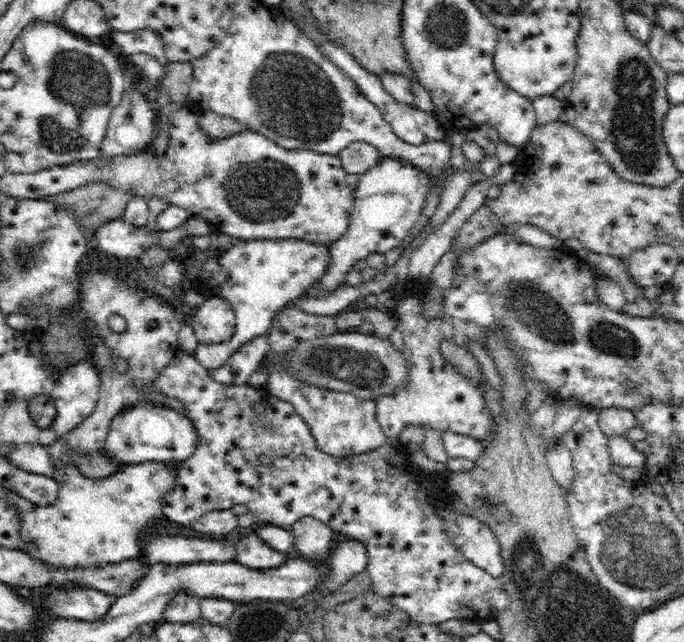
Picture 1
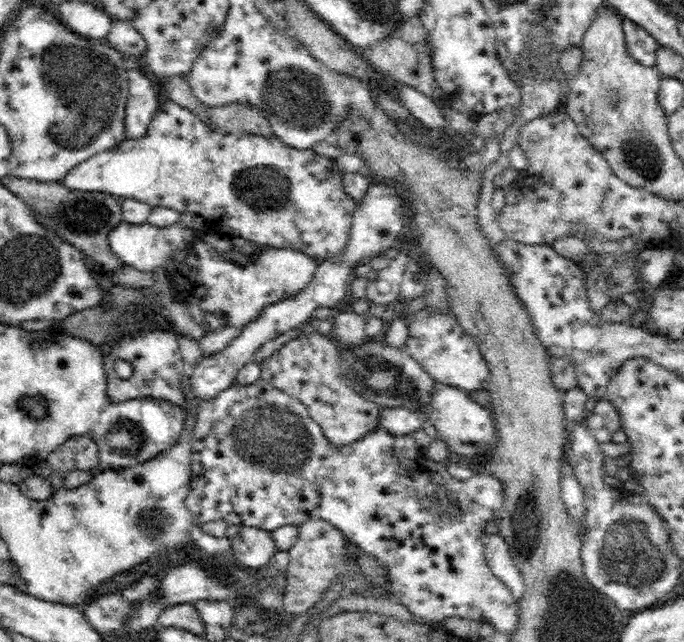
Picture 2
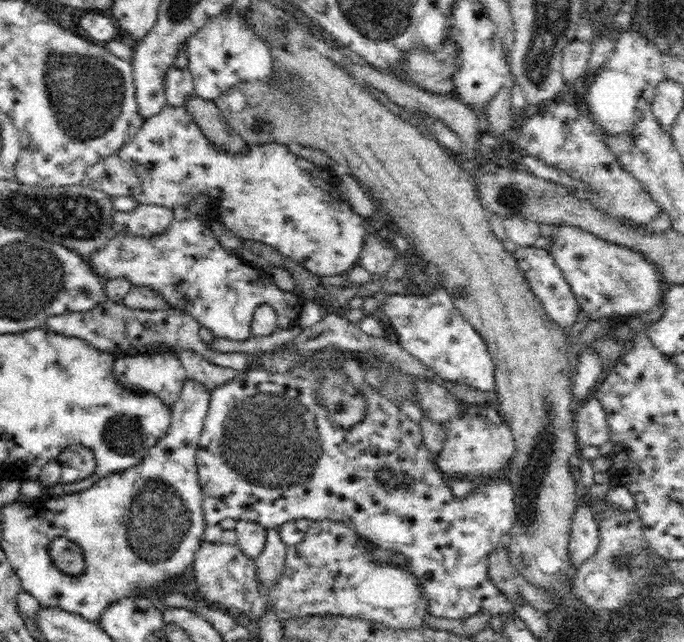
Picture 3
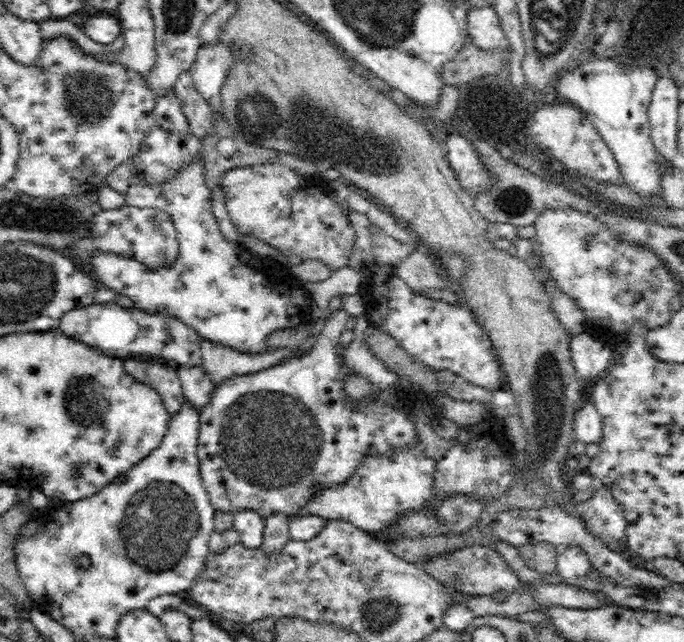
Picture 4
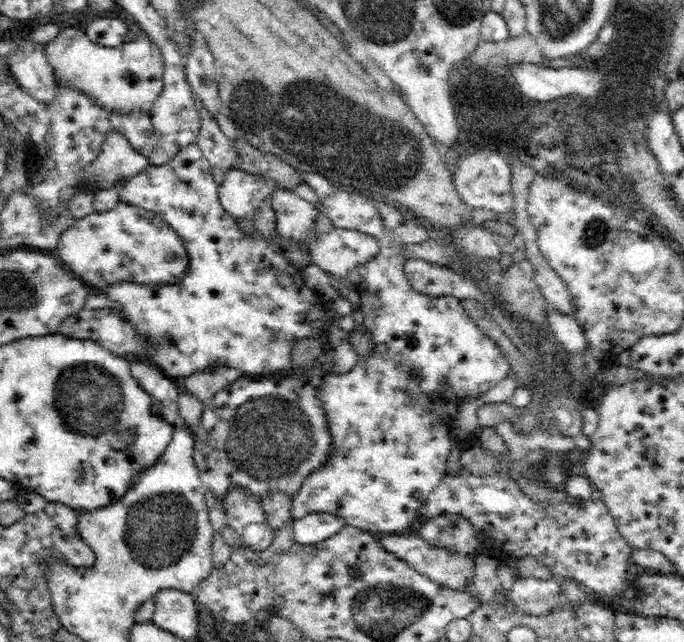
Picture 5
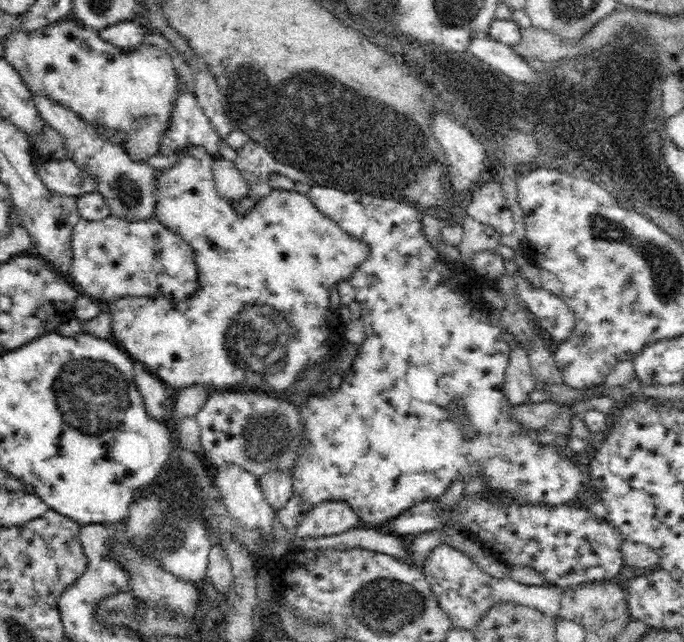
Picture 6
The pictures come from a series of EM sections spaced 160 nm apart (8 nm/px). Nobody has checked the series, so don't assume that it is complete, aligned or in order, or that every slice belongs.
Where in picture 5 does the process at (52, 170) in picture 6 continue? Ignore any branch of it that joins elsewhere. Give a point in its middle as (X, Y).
(117, 159)

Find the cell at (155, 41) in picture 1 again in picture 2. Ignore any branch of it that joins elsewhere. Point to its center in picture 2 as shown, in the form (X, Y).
(124, 37)

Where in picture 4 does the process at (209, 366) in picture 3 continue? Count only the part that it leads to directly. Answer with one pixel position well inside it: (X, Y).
(198, 389)

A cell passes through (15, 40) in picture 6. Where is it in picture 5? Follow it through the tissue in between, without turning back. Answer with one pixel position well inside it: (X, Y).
(126, 78)

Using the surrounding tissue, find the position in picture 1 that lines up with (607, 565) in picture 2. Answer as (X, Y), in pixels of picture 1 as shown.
(607, 565)

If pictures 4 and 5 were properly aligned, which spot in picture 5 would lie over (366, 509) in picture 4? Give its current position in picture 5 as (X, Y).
(366, 509)

